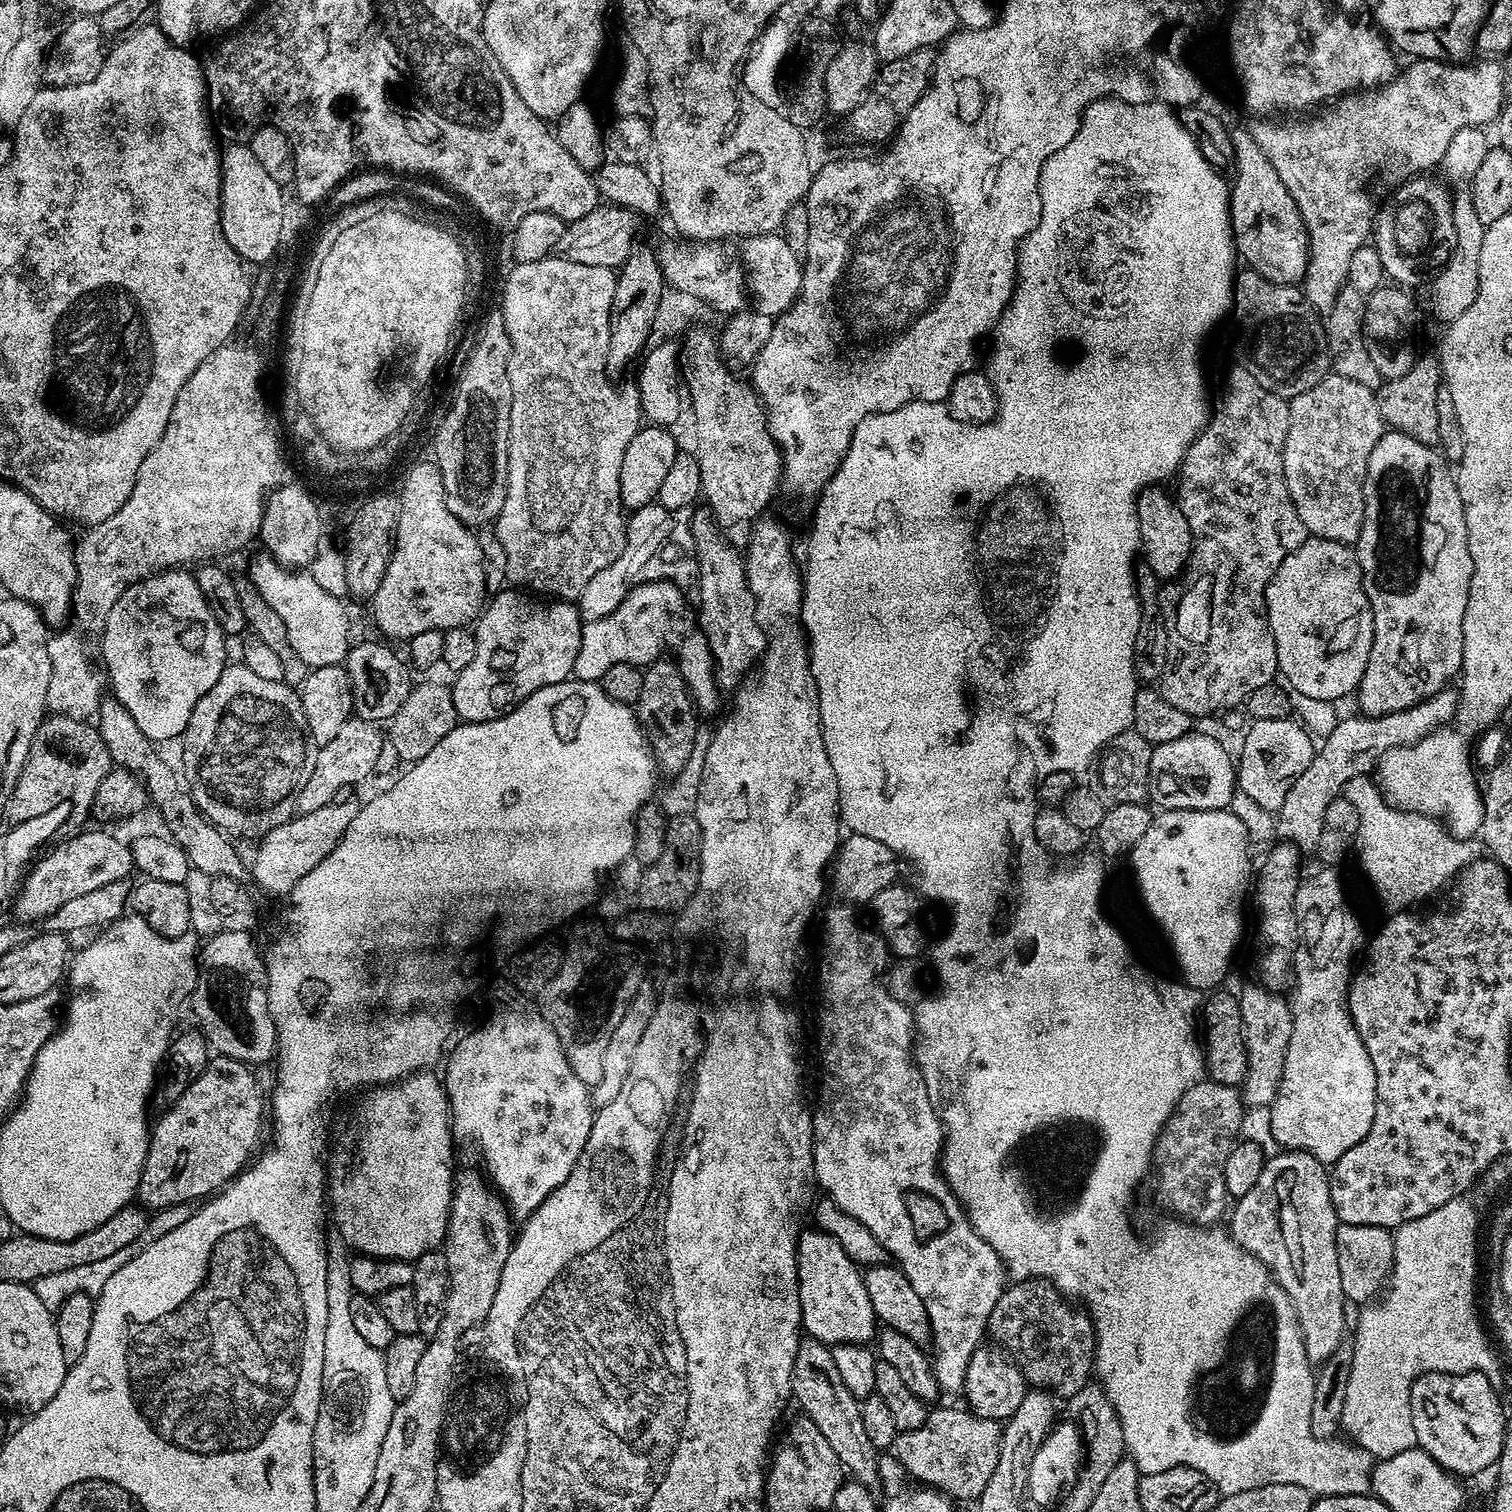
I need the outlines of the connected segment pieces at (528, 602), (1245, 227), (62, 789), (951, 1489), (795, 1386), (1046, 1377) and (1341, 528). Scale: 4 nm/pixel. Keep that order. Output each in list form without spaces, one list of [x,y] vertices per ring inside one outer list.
[[[508,591],[512,592],[500,592],[487,601],[474,628],[478,642],[474,662],[450,684],[457,717],[469,724],[504,716],[534,690],[569,679],[578,658],[582,621],[575,603],[548,602],[543,608],[539,599],[523,591]]]
[[[1251,131],[1231,133],[1232,159],[1236,177],[1230,180],[1228,215],[1232,217],[1232,234],[1236,251],[1245,265],[1251,266],[1276,284],[1299,285],[1308,265],[1308,231],[1302,214],[1282,186],[1278,170],[1253,140]]]
[[[52,714],[45,717],[31,743],[22,772],[7,797],[4,809],[4,815],[9,820],[7,823],[13,826],[26,822],[64,801],[90,806],[98,786],[108,776],[113,764],[97,727],[87,721],[70,719],[69,716]]]
[[[940,1407],[929,1411],[928,1421],[918,1430],[901,1432],[897,1436],[895,1459],[913,1481],[933,1484],[960,1500],[975,1501],[986,1490],[986,1484],[998,1466],[1001,1425],[995,1420],[978,1418],[963,1407]]]
[[[803,1339],[799,1346],[795,1362],[796,1373],[792,1375],[792,1396],[801,1404],[803,1415],[809,1416],[818,1426],[818,1430],[830,1442],[834,1454],[840,1459],[841,1465],[853,1472],[859,1483],[873,1490],[880,1488],[881,1457],[878,1450],[866,1438],[866,1426],[862,1426],[860,1413],[861,1401],[856,1400],[850,1390],[842,1383],[838,1370],[834,1366],[831,1349],[819,1340]]]
[[[1043,1278],[1017,1281],[1011,1283],[999,1296],[987,1322],[987,1335],[990,1340],[993,1339],[993,1343],[1011,1355],[1024,1352],[1015,1357],[1014,1362],[1020,1367],[1025,1381],[1033,1389],[1043,1390],[1056,1398],[1078,1394],[1078,1390],[1089,1383],[1094,1372],[1095,1325],[1085,1311],[1072,1308],[1071,1304],[1073,1303],[1051,1281]]]
[[[1329,374],[1310,390],[1293,396],[1288,405],[1288,429],[1284,447],[1284,477],[1290,498],[1312,536],[1321,536],[1339,544],[1355,545],[1364,521],[1364,479],[1370,454],[1384,437],[1386,421],[1380,413],[1377,393],[1349,378]]]

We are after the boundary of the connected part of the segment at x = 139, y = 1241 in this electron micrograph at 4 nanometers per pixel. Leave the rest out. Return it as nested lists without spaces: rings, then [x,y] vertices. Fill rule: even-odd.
[[[179,1204],[178,1206],[168,1207],[155,1211],[148,1219],[148,1224],[143,1228],[142,1233],[134,1242],[130,1242],[125,1249],[118,1250],[111,1257],[102,1258],[101,1261],[93,1262],[91,1265],[78,1266],[77,1269],[62,1271],[60,1274],[47,1275],[46,1278],[40,1278],[33,1281],[32,1287],[38,1298],[42,1299],[43,1305],[47,1309],[57,1311],[61,1305],[75,1294],[86,1294],[91,1298],[98,1296],[102,1287],[110,1280],[111,1275],[116,1274],[127,1262],[142,1254],[146,1247],[158,1242],[158,1239],[164,1238],[170,1231],[176,1230],[184,1222],[188,1222],[195,1212],[192,1204]]]

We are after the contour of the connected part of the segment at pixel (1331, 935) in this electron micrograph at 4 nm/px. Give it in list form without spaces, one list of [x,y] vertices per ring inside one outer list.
[[[1324,868],[1301,879],[1296,891],[1296,917],[1298,942],[1290,965],[1294,980],[1296,976],[1296,1020],[1291,1021],[1292,1033],[1288,1039],[1288,1051],[1284,1054],[1284,1071],[1279,1077],[1276,1099],[1270,1108],[1272,1136],[1280,1143],[1281,1149],[1305,1148],[1322,1162],[1335,1162],[1346,1154],[1346,1150],[1366,1138],[1376,1113],[1378,1068],[1372,1065],[1373,1053],[1348,1010],[1348,989],[1354,979],[1352,959],[1359,948],[1361,951],[1364,928],[1344,897],[1339,874],[1332,868]]]

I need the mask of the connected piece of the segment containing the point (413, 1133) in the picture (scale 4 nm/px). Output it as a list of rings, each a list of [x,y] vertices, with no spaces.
[[[425,1070],[417,1072],[395,1084],[387,1086],[376,1086],[367,1093],[368,1096],[360,1104],[356,1112],[356,1124],[348,1128],[348,1137],[340,1144],[336,1153],[333,1151],[330,1156],[330,1167],[326,1176],[330,1181],[330,1200],[336,1205],[331,1205],[330,1216],[336,1219],[336,1228],[340,1236],[348,1244],[361,1248],[361,1253],[371,1254],[376,1258],[383,1258],[388,1262],[415,1262],[418,1257],[427,1252],[437,1251],[443,1245],[448,1234],[448,1219],[452,1209],[452,1194],[454,1191],[454,1171],[452,1172],[452,1113],[448,1106],[448,1095],[444,1089],[441,1077],[435,1076],[435,1071]]]

